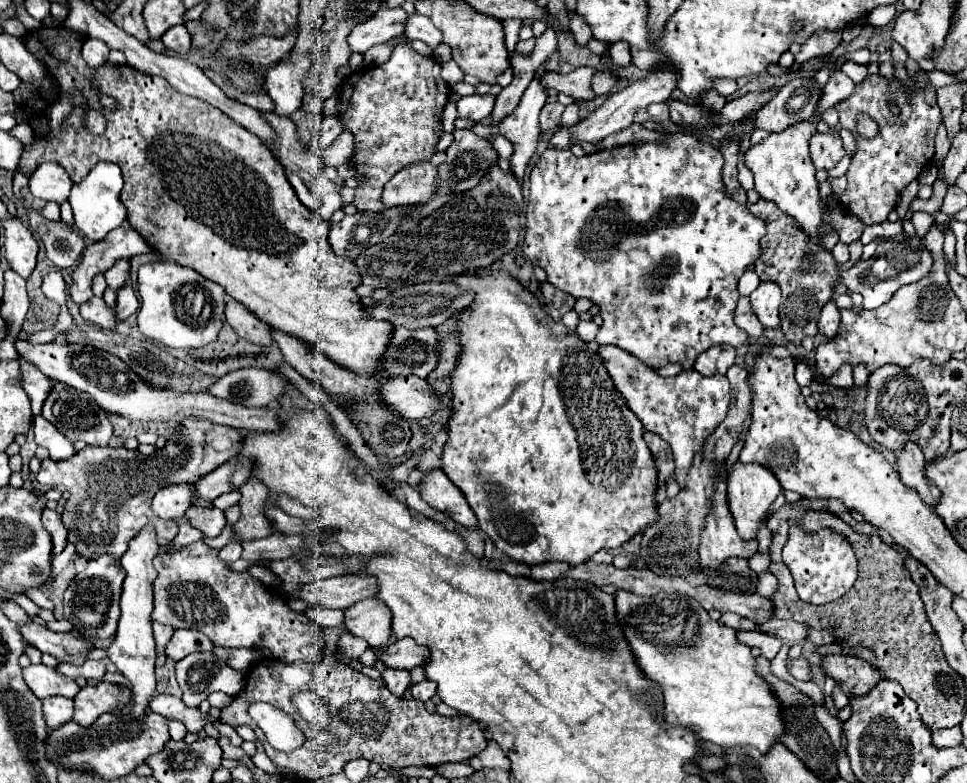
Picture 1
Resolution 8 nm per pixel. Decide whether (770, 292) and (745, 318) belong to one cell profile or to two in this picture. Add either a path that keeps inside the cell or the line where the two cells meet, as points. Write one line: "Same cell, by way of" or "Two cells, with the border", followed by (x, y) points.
Two cells, with the border (749, 297), (751, 308), (754, 312), (754, 315), (758, 317), (760, 323), (765, 328)

